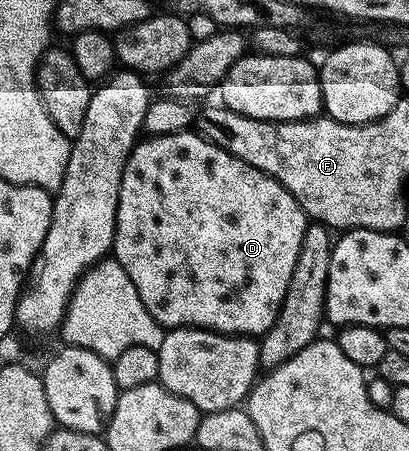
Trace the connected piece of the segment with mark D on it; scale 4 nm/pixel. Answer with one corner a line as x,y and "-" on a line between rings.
188,131
160,137
148,136
136,144
125,163
117,203
113,257
121,263
121,267
125,267
129,279
133,279
133,287
137,287
137,295
141,295
141,303
145,303
149,315
153,315
158,325
168,330
207,329
210,333
226,333
237,337
258,339
269,331
269,327
273,327
277,319
279,308
285,299
285,291
289,287
289,279
293,275
293,267
297,263
297,255
301,251
301,239
305,235
308,224
307,212
299,206
297,199
293,199
293,195
289,195
285,187
281,187
281,183
257,171
257,167
229,155
212,141
200,137
198,133

